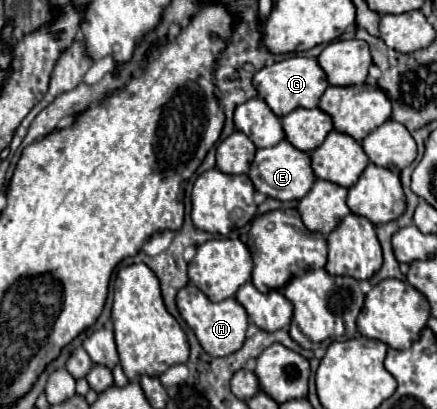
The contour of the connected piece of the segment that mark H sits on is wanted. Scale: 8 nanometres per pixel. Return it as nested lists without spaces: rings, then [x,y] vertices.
[[[189,282],[185,288],[181,288],[177,292],[175,302],[177,302],[181,318],[195,332],[201,348],[209,356],[229,356],[243,346],[249,320],[247,320],[247,314],[243,310],[243,306],[237,304],[235,298],[227,298],[227,300],[221,300],[221,302],[209,302],[209,298],[201,290],[197,290],[197,286],[193,286]]]

